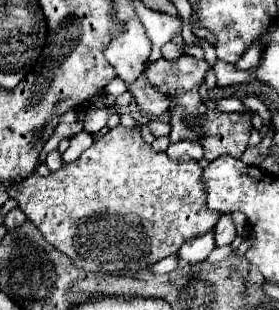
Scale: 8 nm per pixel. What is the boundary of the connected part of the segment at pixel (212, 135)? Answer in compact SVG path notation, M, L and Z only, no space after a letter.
M182 54L176 58L176 62L168 62L166 58L160 58L152 64L146 66L144 74L150 80L150 84L160 90L162 94L168 94L172 98L172 110L168 110L170 116L170 142L180 142L180 140L190 140L190 142L200 142L204 148L204 158L208 162L216 160L222 154L240 158L248 146L248 138L252 132L252 110L244 112L220 112L220 110L210 110L206 102L200 96L200 86L206 80L208 74L208 62L198 60L194 56Z

